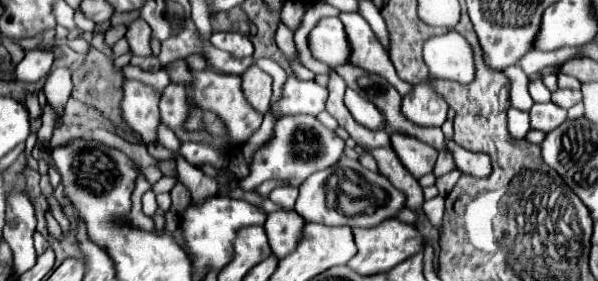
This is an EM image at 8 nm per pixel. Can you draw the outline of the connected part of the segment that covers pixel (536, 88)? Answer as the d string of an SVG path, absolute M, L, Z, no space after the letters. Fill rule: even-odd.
M533 77L529 81L529 95L533 99L533 103L545 103L551 101L551 91L543 85L543 81L539 77Z

